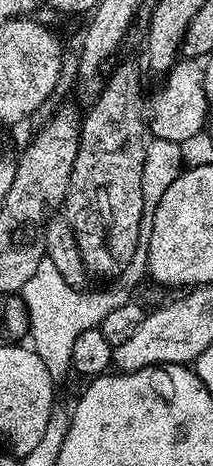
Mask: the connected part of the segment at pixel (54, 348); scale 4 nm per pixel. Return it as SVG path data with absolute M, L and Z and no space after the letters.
M151 138L146 144L146 153L144 157L143 170L143 196L144 196L144 211L141 214L140 221L140 237L137 238L136 252L132 255L132 259L128 263L128 268L124 269L124 273L119 275L118 285L108 285L106 289L100 291L82 291L79 288L74 288L64 281L64 277L57 272L56 265L48 257L44 257L34 274L30 276L30 280L26 282L21 289L21 297L25 300L28 307L30 334L28 336L31 350L34 350L38 357L44 361L45 368L48 369L49 376L52 377L56 385L62 384L62 381L71 374L72 365L72 345L76 338L84 331L84 329L101 328L102 323L109 313L112 313L117 306L124 305L131 300L130 289L134 288L142 279L147 276L147 259L148 259L148 243L151 241L153 218L155 217L156 207L160 200L164 197L165 190L168 189L172 182L176 181L176 177L184 169L183 151L181 143L174 141L164 141L163 139Z

